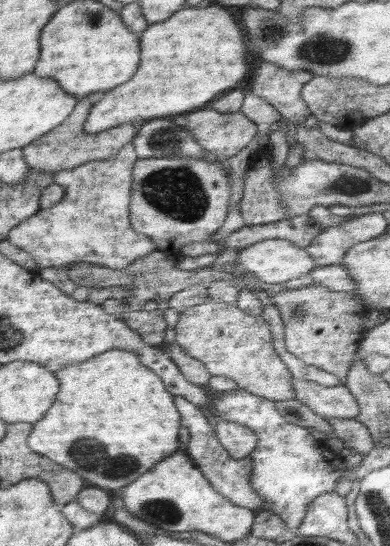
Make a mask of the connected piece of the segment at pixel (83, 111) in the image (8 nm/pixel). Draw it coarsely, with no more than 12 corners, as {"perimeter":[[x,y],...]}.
{"perimeter":[[104,96],[80,99],[62,124],[21,148],[37,171],[72,170],[114,156],[139,131],[132,121],[84,131]]}

